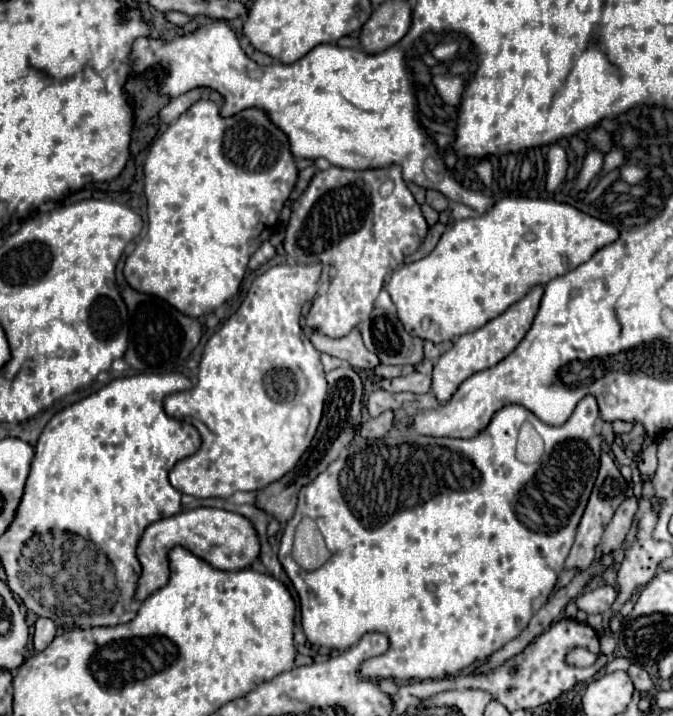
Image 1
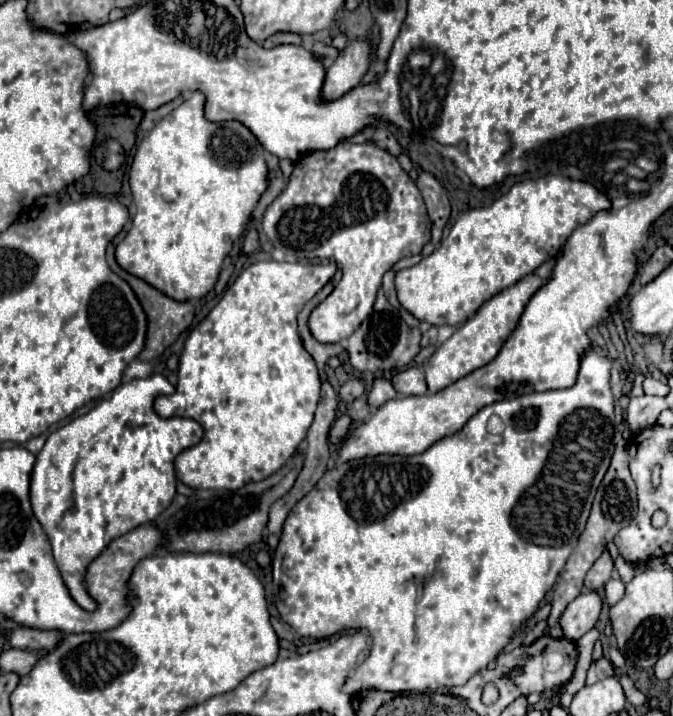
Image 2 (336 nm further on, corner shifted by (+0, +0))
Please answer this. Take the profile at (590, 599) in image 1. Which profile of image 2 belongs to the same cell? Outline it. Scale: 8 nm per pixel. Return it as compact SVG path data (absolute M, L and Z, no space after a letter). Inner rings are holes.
M597 592L579 594L559 616L559 626L567 640L577 642L583 634L587 634L599 620L601 612L601 596Z

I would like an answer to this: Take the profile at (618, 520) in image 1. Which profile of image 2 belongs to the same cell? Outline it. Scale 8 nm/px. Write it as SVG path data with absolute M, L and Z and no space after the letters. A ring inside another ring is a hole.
M605 550L603 556L591 566L591 570L585 576L585 588L587 590L601 590L605 586L605 582L611 578L611 570L613 570L613 560L609 556L609 552Z

